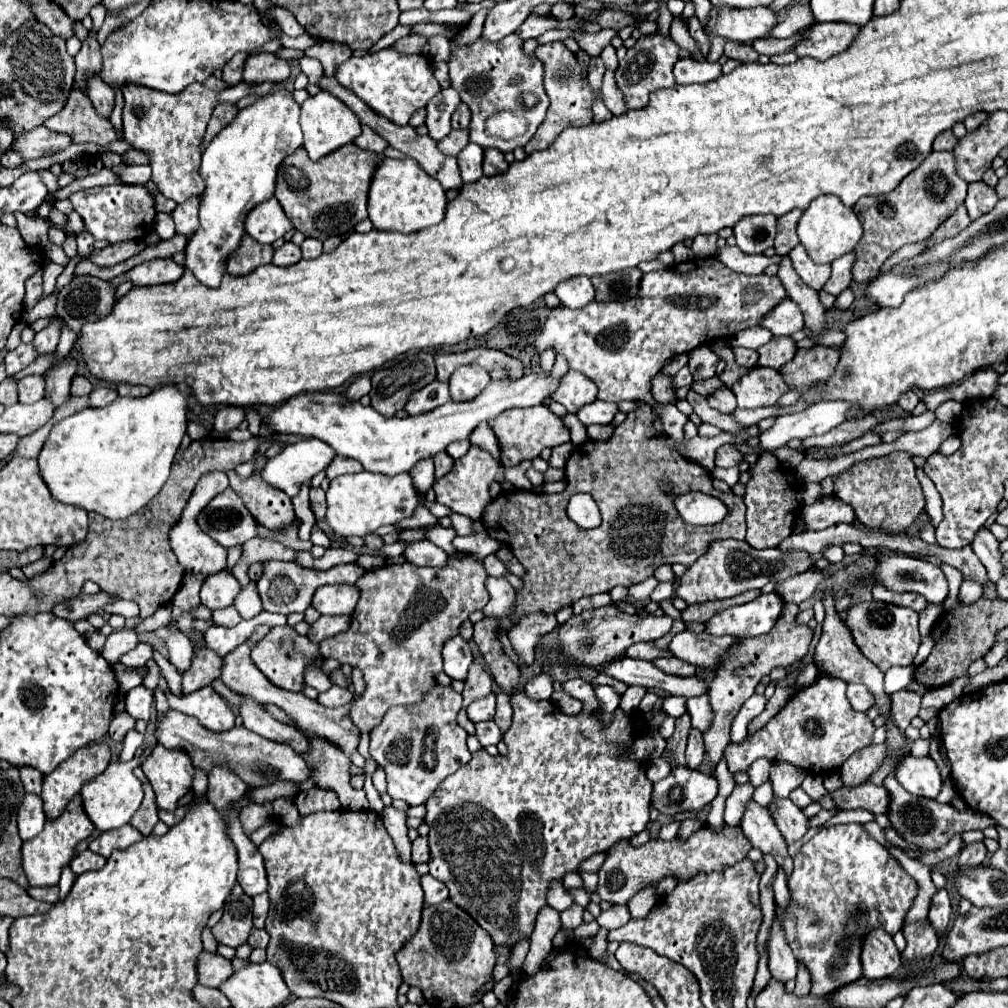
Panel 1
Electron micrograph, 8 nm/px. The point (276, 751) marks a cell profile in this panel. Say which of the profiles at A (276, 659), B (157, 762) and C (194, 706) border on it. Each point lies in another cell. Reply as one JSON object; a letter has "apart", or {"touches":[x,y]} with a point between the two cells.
{"A":"apart","B":{"touches":[180,748]},"C":{"touches":[200,723]}}

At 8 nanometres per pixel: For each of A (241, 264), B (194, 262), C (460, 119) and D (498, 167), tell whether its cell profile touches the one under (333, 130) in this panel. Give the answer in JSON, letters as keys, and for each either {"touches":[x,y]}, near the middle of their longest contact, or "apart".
{"A":"apart","B":{"touches":[300,126]},"C":"apart","D":"apart"}

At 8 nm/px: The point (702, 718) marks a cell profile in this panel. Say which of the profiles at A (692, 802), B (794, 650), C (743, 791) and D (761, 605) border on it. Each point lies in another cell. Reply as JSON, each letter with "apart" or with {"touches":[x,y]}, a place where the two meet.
{"A":"apart","B":{"touches":[713,713]},"C":"apart","D":"apart"}

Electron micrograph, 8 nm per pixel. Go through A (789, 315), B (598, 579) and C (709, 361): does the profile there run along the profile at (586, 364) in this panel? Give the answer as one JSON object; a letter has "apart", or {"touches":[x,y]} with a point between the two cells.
{"A":{"touches":[770,310]},"B":{"touches":[642,400]},"C":{"touches":[698,345]}}

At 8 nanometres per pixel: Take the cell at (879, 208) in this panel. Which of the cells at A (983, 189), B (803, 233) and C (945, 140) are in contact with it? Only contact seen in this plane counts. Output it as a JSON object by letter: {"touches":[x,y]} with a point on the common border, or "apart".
{"A":{"touches":[966,193]},"B":{"touches":[860,224]},"C":{"touches":[941,150]}}

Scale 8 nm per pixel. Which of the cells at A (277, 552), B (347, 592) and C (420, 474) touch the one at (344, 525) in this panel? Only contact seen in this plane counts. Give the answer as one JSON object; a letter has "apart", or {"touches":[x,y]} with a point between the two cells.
{"A":"apart","B":"apart","C":{"touches":[414,486]}}

